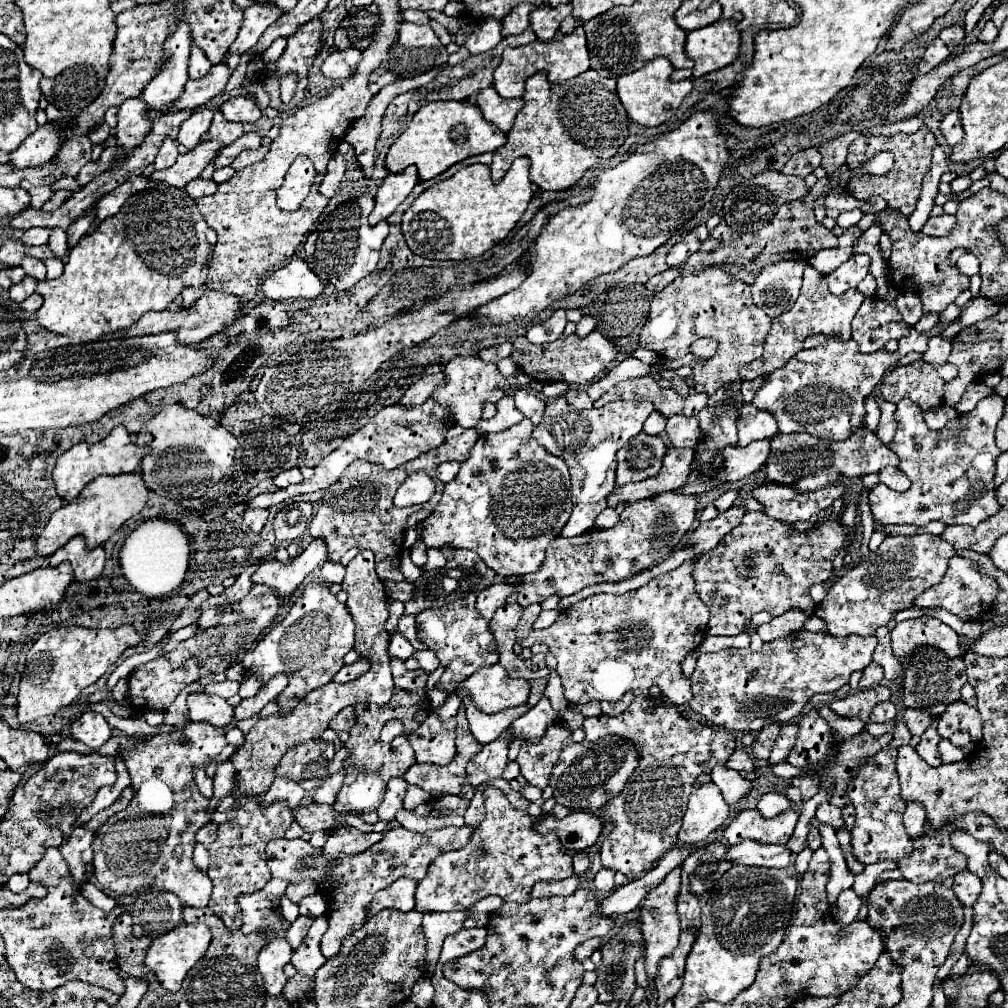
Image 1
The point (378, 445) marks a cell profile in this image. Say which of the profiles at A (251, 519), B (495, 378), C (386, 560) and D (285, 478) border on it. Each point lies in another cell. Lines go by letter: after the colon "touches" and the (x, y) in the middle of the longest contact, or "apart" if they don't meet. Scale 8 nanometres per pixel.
A: touches (257, 507)
B: touches (445, 407)
C: touches (382, 464)
D: touches (290, 484)

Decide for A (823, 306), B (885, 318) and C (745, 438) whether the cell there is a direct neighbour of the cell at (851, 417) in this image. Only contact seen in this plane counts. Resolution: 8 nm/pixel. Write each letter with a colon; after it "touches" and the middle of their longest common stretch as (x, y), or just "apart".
A: touches (785, 364)
B: touches (863, 352)
C: touches (772, 416)

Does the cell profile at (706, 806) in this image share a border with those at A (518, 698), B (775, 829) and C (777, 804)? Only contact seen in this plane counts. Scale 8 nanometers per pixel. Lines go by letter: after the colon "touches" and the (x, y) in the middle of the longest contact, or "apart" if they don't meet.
A: apart
B: touches (726, 823)
C: apart

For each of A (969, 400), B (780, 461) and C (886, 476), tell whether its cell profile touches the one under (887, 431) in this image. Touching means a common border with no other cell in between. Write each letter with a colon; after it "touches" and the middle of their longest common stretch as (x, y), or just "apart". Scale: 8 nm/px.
A: apart
B: touches (881, 440)
C: apart

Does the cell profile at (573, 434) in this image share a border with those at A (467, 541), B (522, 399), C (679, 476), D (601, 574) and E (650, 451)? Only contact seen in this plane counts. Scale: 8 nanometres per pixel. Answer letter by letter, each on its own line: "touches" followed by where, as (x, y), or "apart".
A: touches (568, 472)
B: touches (543, 413)
C: touches (608, 495)
D: touches (576, 535)
E: touches (618, 451)

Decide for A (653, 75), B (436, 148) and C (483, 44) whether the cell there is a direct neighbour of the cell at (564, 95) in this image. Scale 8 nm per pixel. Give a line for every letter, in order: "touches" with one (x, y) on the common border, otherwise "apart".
A: touches (617, 92)
B: touches (503, 144)
C: apart

